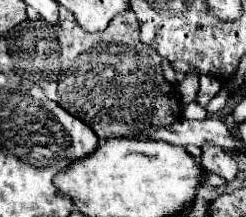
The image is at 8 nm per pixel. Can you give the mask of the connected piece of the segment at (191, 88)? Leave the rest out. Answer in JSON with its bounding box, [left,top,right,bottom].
[174,73,198,103]

